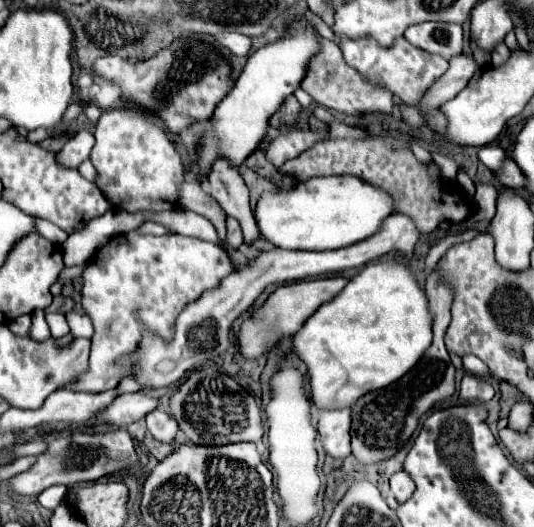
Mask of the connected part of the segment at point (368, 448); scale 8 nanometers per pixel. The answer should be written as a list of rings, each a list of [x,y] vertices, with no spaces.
[[[433,271],[427,277],[427,301],[429,301],[429,311],[433,315],[433,343],[421,357],[421,361],[407,373],[403,375],[395,385],[389,385],[379,391],[371,391],[363,397],[357,399],[357,403],[351,407],[351,447],[353,455],[359,463],[371,465],[383,459],[389,459],[395,455],[407,439],[413,435],[417,429],[419,417],[439,399],[451,397],[455,391],[455,367],[449,359],[449,353],[445,349],[445,329],[449,325],[449,307],[453,301],[453,291],[437,277]]]

